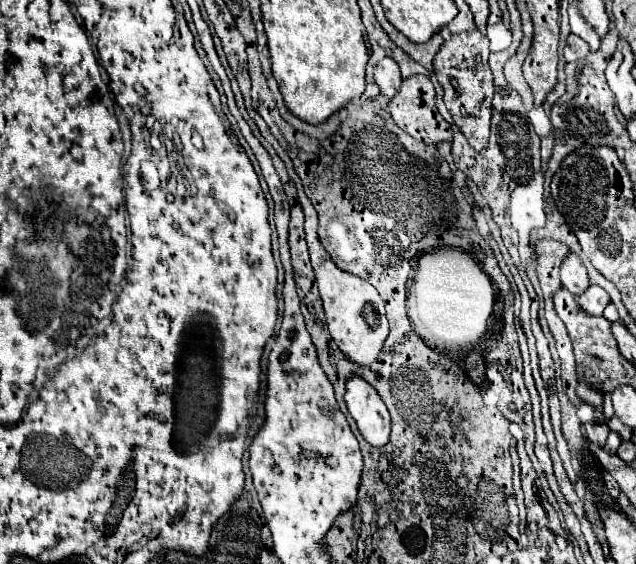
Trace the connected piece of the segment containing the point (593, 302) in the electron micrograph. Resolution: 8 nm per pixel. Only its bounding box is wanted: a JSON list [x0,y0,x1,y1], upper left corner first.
[578,286,610,316]

